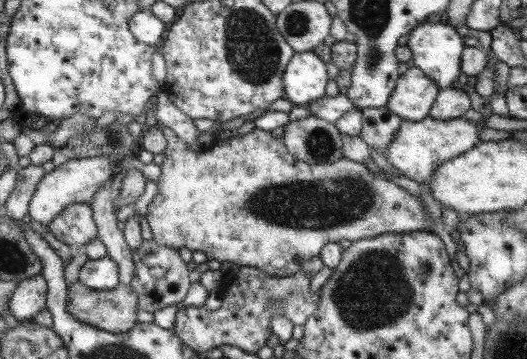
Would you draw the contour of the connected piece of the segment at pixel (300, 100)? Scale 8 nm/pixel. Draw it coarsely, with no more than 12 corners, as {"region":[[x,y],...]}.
{"region":[[294,53],[282,73],[284,99],[305,107],[323,97],[325,63]]}

